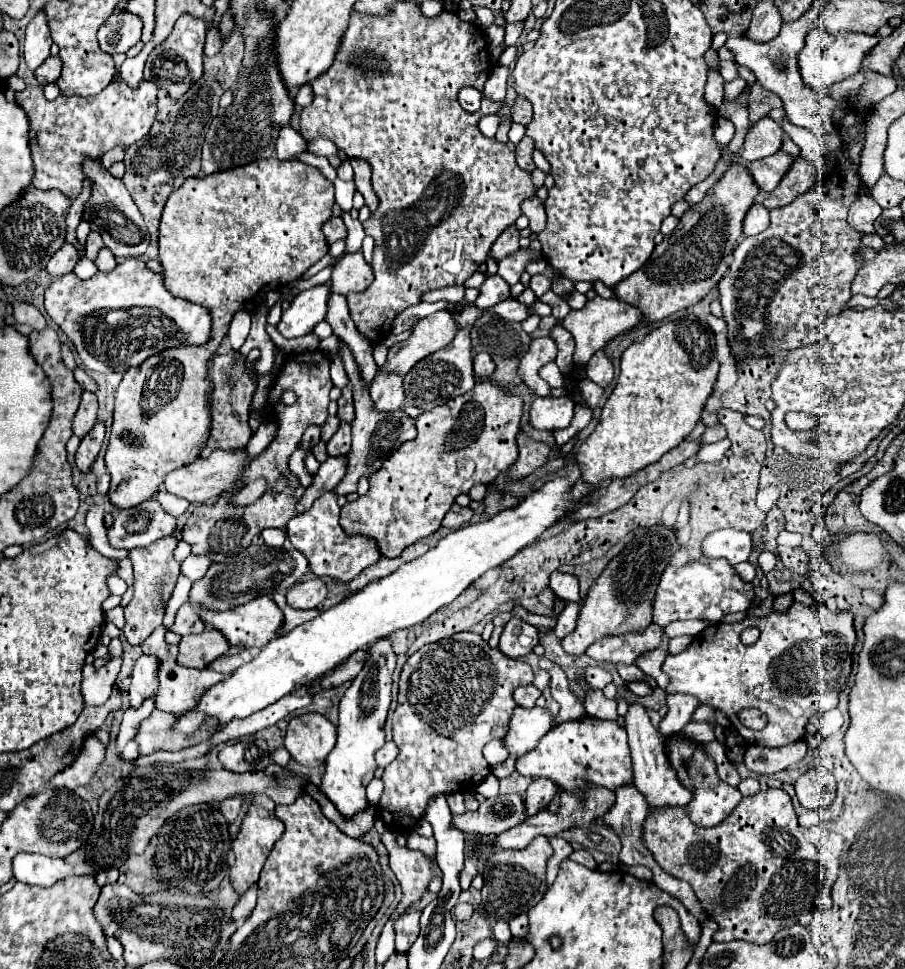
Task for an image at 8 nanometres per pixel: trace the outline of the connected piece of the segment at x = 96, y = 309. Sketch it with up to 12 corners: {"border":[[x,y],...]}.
{"border":[[137,258],[57,278],[45,310],[83,366],[127,372],[211,340],[207,308]]}

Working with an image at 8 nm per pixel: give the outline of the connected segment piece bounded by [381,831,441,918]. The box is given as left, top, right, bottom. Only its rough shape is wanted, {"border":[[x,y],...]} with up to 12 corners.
{"border":[[397,834],[381,836],[389,866],[403,888],[393,910],[419,900],[435,876],[435,860],[419,850],[401,848]]}

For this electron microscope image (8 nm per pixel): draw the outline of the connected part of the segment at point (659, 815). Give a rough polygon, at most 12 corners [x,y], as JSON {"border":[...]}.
{"border":[[791,798],[715,828],[653,808],[643,844],[715,942],[767,944],[835,882],[843,836]]}

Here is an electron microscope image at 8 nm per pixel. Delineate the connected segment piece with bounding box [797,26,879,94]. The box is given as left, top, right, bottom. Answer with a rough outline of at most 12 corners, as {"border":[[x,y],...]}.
{"border":[[813,28],[799,72],[819,94],[859,72],[877,36]]}

